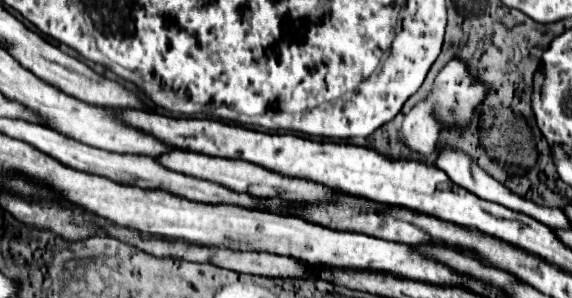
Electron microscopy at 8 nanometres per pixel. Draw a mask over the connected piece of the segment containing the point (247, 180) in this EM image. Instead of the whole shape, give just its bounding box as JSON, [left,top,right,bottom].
[158,148,336,202]

